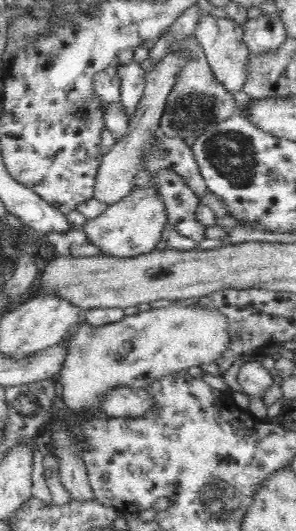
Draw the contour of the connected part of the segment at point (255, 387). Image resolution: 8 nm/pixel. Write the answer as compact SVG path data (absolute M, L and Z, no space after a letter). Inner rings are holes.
M259 361L245 363L237 375L237 384L243 394L251 400L263 400L263 395L269 386L274 385L273 377Z

